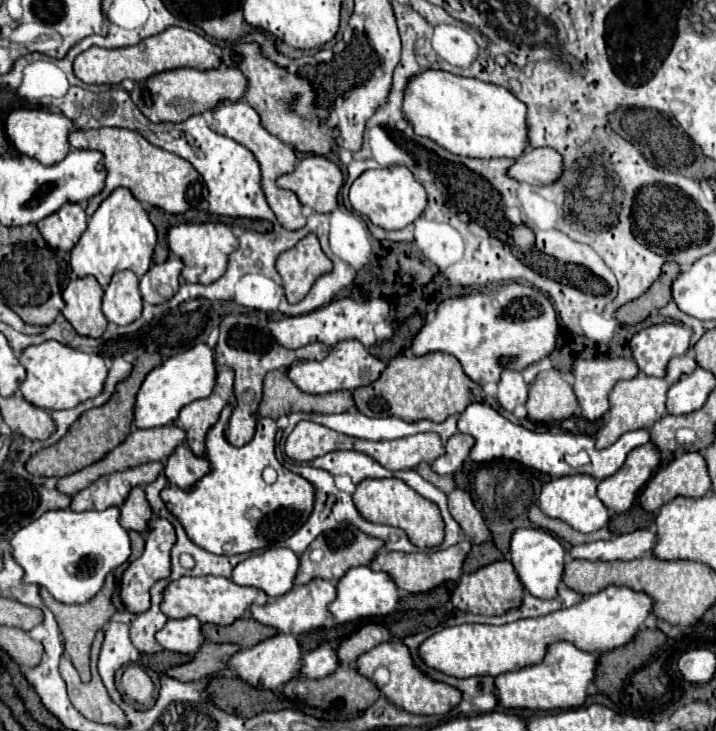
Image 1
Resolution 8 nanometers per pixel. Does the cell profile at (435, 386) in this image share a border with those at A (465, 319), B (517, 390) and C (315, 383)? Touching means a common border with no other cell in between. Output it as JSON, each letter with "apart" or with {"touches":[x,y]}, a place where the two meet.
{"A":{"touches":[455,357]},"B":{"touches":[499,404]},"C":{"touches":[372,381]}}

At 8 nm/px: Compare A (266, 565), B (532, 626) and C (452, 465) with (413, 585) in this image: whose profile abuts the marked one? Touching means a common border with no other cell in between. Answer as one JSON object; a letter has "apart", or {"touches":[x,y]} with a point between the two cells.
{"A":"apart","B":"apart","C":"apart"}

